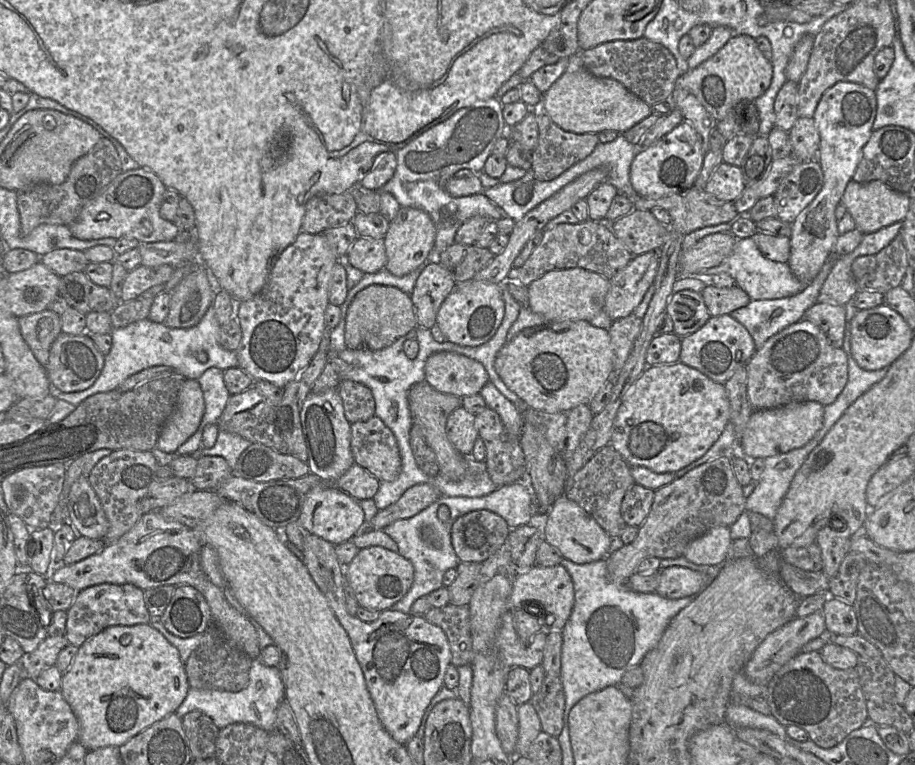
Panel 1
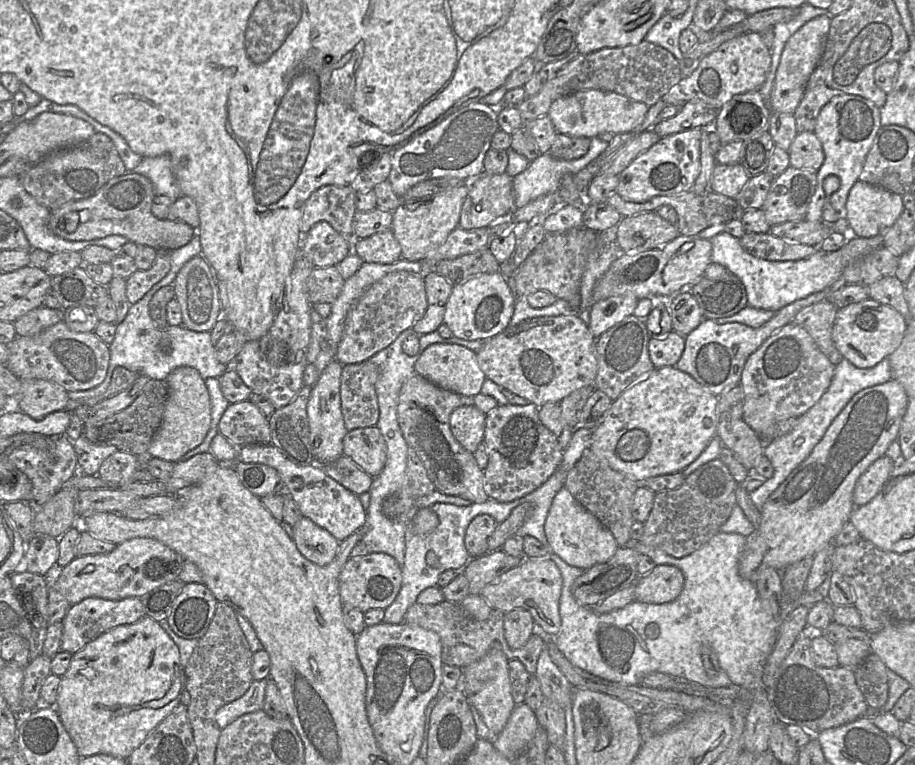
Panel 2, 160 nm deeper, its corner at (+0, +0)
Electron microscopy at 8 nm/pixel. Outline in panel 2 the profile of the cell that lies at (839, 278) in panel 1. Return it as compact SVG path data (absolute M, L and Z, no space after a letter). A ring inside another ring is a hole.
M839 279L827 289L811 294L776 311L769 321L758 328L751 328L739 323L718 324L714 320L704 319L696 329L685 337L684 352L675 366L691 375L709 392L715 396L720 396L728 388L739 384L747 359L766 339L786 324L791 323L796 314L803 308L824 300L829 301L830 292L844 285L846 285L845 282Z

